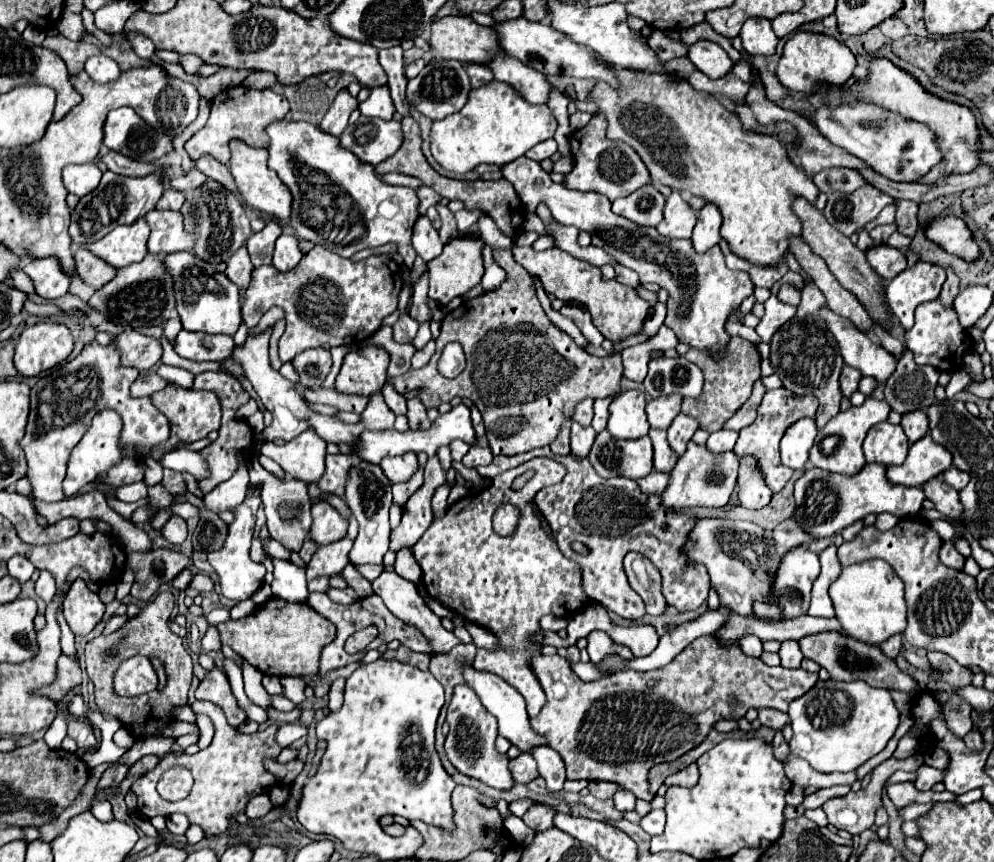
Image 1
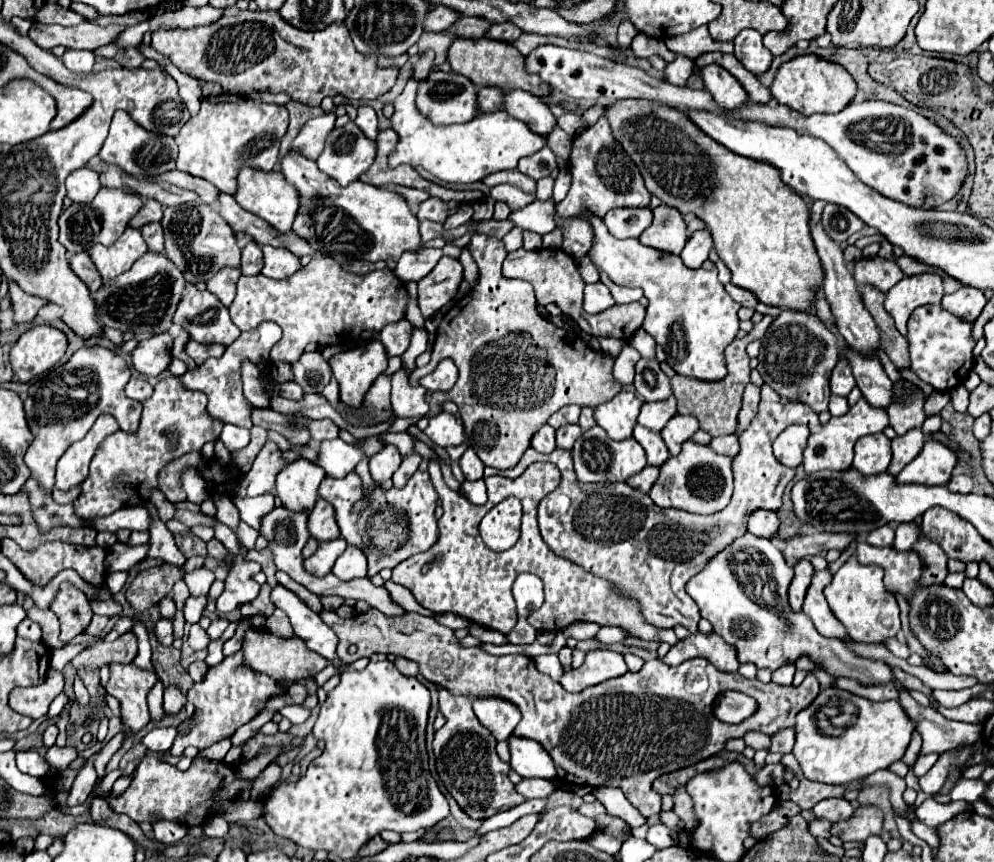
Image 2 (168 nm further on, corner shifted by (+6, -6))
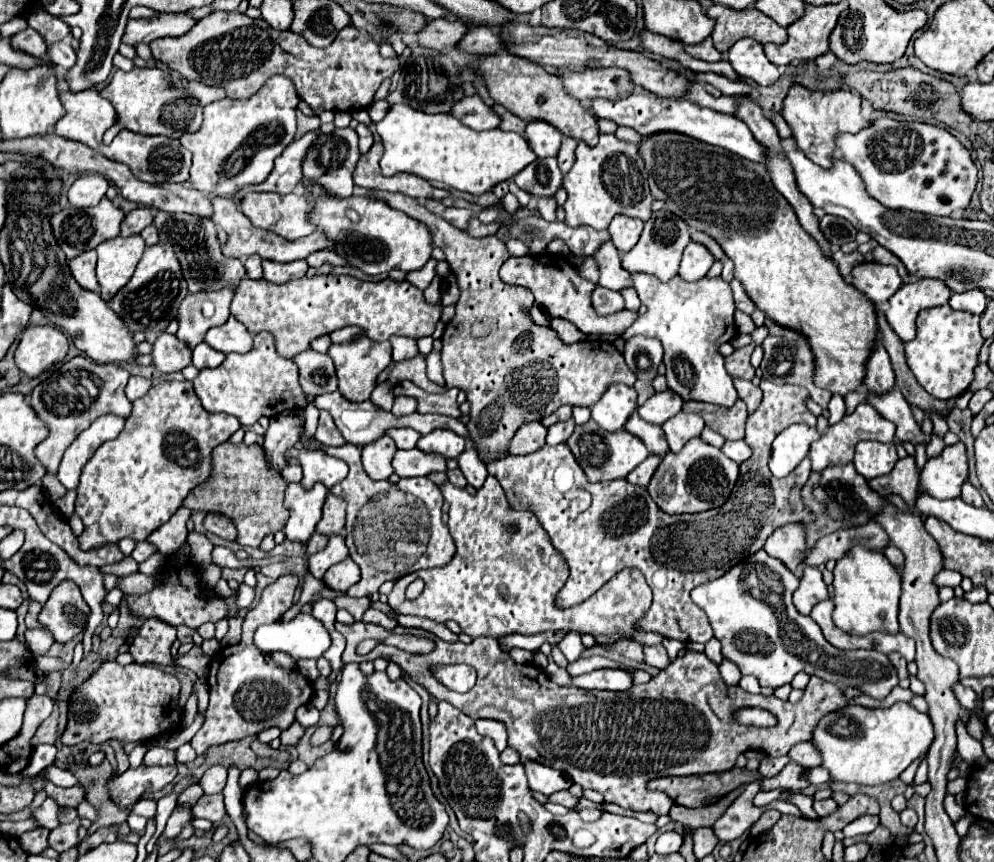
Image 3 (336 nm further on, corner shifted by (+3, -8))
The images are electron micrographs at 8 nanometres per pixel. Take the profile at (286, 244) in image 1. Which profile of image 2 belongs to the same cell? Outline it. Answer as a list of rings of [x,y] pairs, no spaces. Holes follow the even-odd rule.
[[[264,246],[264,268],[262,274],[274,280],[282,280],[282,278],[290,278],[298,268],[300,268],[300,260],[284,248],[274,248],[274,246]]]

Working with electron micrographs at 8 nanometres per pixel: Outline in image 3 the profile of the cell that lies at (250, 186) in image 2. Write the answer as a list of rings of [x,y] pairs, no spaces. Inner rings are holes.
[[[251,192],[239,204],[239,210],[255,226],[275,232],[285,240],[297,240],[317,230],[309,220],[311,204],[303,194],[297,192],[291,192],[287,196],[277,196],[271,192]]]

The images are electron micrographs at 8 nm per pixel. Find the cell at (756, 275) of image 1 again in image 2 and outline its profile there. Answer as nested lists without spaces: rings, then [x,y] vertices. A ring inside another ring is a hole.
[[[726,284],[726,290],[728,290],[728,294],[730,294],[736,302],[740,302],[740,304],[746,306],[746,308],[756,308],[756,306],[760,304],[760,300],[756,298],[754,292],[744,290],[744,288],[736,286],[736,284]]]

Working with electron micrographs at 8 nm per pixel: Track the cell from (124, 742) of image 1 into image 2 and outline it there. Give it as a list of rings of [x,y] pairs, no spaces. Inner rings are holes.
[[[99,752],[93,754],[86,761],[86,764],[80,769],[78,775],[74,779],[67,801],[70,808],[82,804],[92,791],[97,779],[97,773],[93,766],[93,762],[98,754]]]

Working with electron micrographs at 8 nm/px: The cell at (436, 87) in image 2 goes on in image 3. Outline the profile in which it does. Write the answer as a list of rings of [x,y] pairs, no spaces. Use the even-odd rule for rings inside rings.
[[[479,96],[463,98],[461,102],[457,102],[453,106],[451,114],[457,120],[461,120],[465,126],[469,126],[471,130],[477,130],[477,132],[493,130],[493,128],[499,128],[499,124],[501,124],[501,118]]]

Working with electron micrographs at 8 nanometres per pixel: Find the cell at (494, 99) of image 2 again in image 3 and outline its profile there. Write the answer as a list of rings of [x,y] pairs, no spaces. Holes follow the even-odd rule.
[[[495,104],[493,110],[501,116],[501,130],[509,130],[509,132],[517,132],[519,136],[525,136],[525,122],[519,120],[519,116],[511,114],[509,110],[505,110],[499,104]]]

